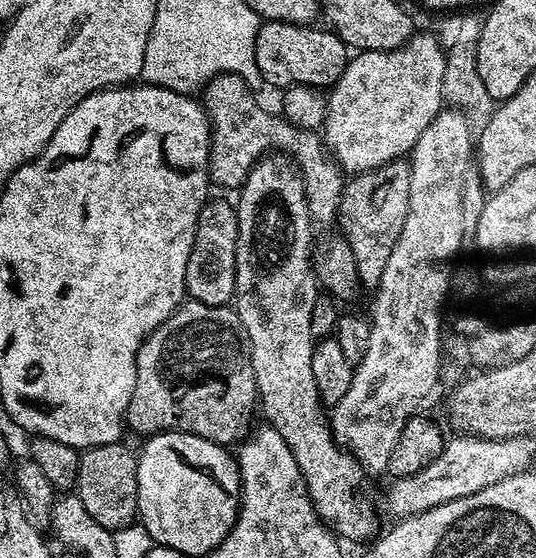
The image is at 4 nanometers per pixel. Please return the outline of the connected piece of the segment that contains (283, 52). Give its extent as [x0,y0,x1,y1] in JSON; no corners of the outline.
[255,21,351,88]

